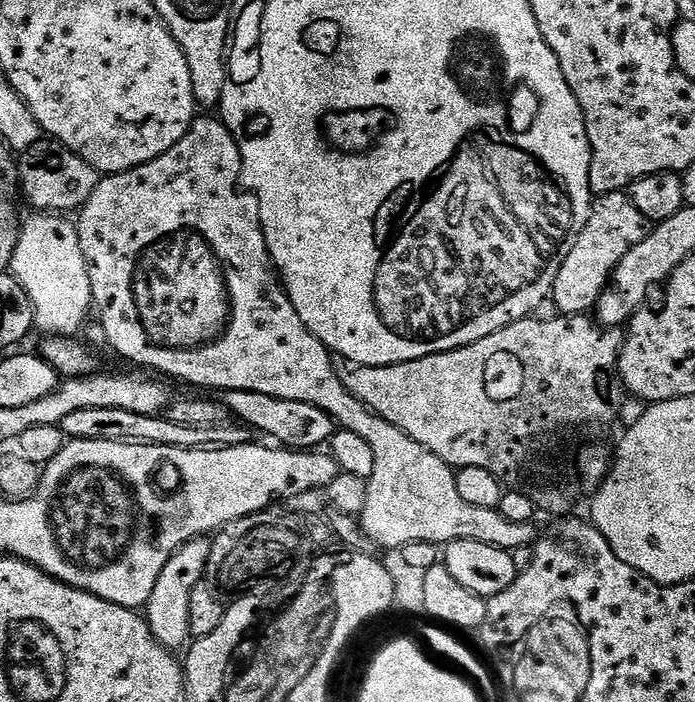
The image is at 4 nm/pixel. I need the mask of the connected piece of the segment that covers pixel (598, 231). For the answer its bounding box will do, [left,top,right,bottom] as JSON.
[551,191,646,316]

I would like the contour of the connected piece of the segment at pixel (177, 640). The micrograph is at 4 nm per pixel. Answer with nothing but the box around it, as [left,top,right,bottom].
[146,538,212,649]

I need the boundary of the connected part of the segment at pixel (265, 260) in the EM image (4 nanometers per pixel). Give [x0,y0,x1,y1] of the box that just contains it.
[79,118,534,553]

